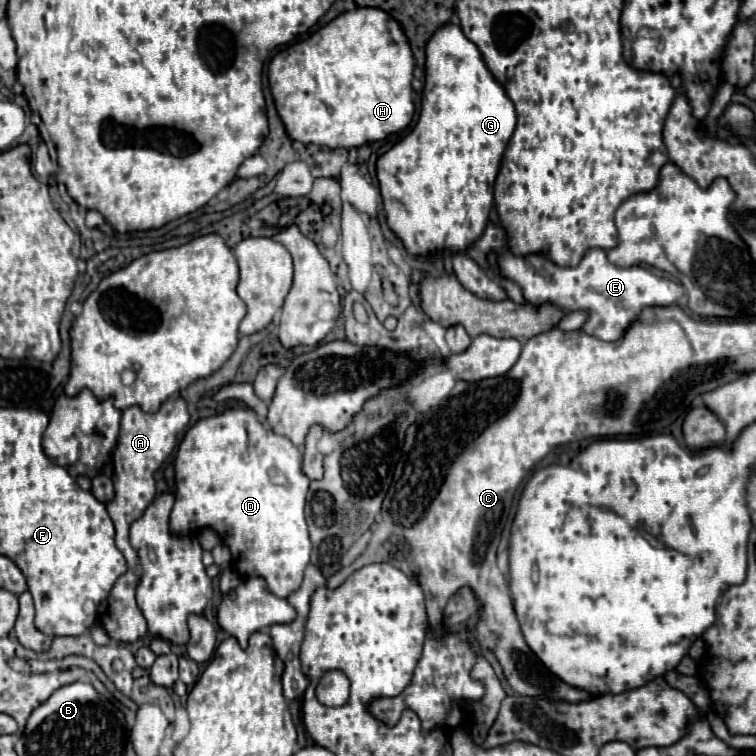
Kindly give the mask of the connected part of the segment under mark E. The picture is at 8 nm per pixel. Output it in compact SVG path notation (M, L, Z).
M487 225L481 239L467 251L467 255L477 261L483 269L489 269L487 265L487 253L497 251L499 253L499 267L501 275L513 279L521 289L523 297L535 305L539 303L555 303L563 311L577 311L585 309L589 311L589 319L583 325L583 331L589 335L595 335L603 341L617 341L625 329L637 319L643 307L649 305L675 305L677 299L685 293L681 283L675 283L665 277L657 277L645 267L617 267L607 259L607 253L603 249L589 249L577 267L559 267L545 259L543 255L525 255L517 257L507 249L507 235L501 227Z

